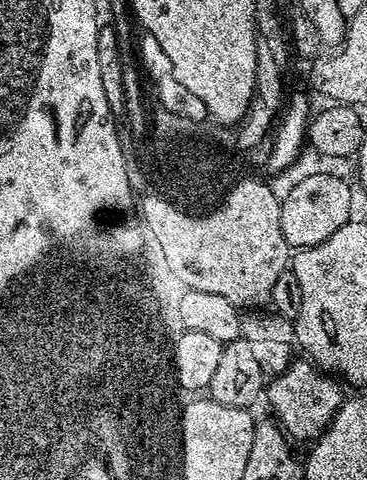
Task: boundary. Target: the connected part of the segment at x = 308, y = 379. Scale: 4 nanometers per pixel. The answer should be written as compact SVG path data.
M294 359L285 372L274 375L268 381L267 396L269 392L269 404L277 415L274 416L276 423L281 425L290 441L316 442L324 434L325 427L333 421L335 413L341 408L342 385L332 375L319 370L317 365L308 359L300 359Z

